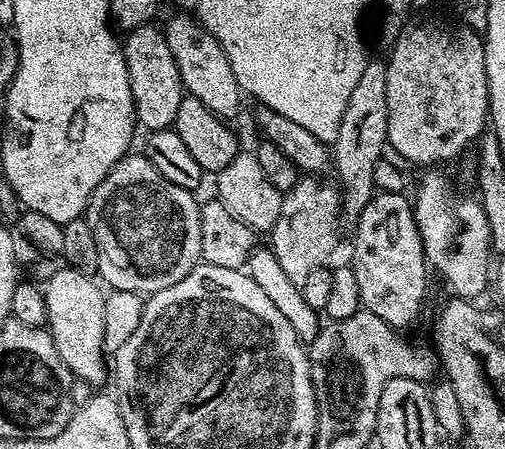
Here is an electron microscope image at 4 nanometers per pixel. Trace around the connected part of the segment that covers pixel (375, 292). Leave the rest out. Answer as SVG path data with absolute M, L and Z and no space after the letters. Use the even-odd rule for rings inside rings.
M378 192L359 219L355 240L351 268L355 283L359 283L362 306L379 315L394 330L404 330L404 325L416 319L425 299L427 270L425 248L413 218L410 198L399 193Z

